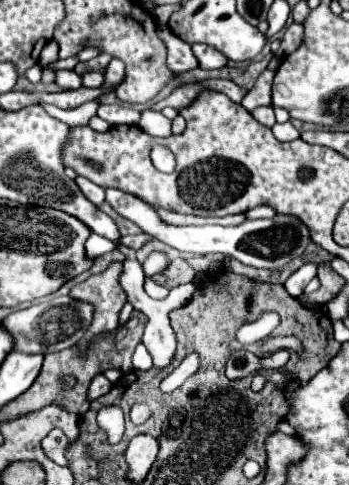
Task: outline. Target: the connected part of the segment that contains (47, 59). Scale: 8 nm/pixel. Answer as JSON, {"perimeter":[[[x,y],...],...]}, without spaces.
{"perimeter":[[[50,40],[50,44],[46,44],[46,48],[40,54],[40,64],[50,64],[58,60],[58,42]]]}

